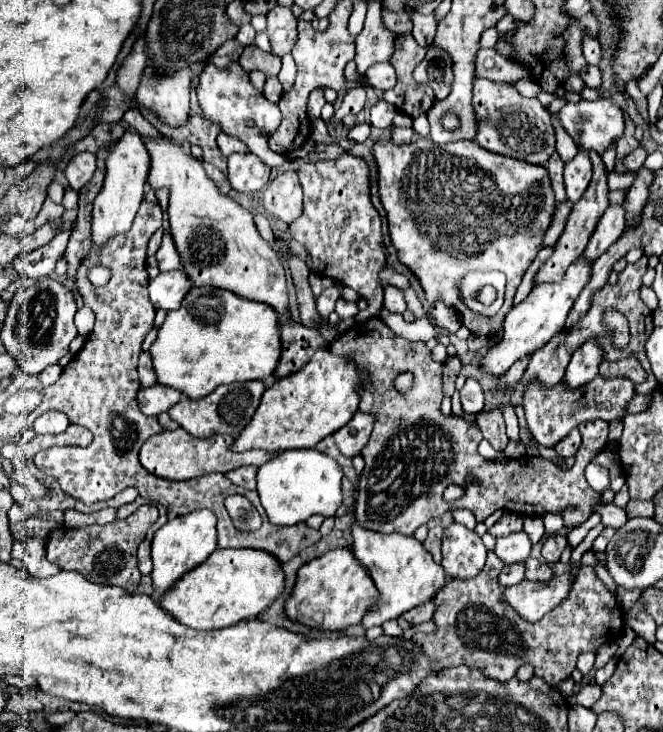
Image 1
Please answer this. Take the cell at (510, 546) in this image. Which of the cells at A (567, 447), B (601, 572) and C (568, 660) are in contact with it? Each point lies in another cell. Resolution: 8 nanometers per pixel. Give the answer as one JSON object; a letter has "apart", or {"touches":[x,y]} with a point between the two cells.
{"A":"apart","B":"apart","C":{"touches":[497,557]}}

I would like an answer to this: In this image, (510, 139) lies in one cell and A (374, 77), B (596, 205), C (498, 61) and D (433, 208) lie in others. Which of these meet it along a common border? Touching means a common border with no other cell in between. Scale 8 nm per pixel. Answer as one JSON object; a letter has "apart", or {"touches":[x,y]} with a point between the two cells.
{"A":"apart","B":"apart","C":{"touches":[493,80]},"D":{"touches":[507,156]}}

